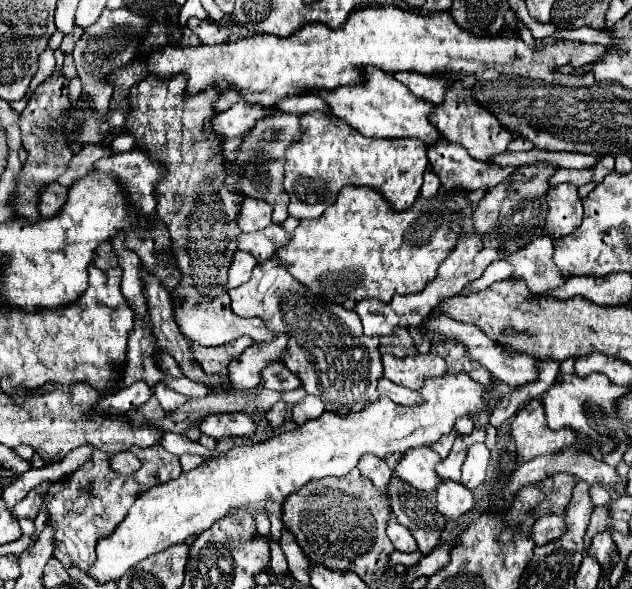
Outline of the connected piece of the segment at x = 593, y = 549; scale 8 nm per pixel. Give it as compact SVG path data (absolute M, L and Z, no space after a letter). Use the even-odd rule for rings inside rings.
M606 530L606 532L596 534L596 538L592 540L592 544L588 548L588 556L596 558L598 564L602 566L602 570L606 570L606 568L610 568L614 564L614 558L612 558L614 548L616 548L616 544L614 544L610 532Z

